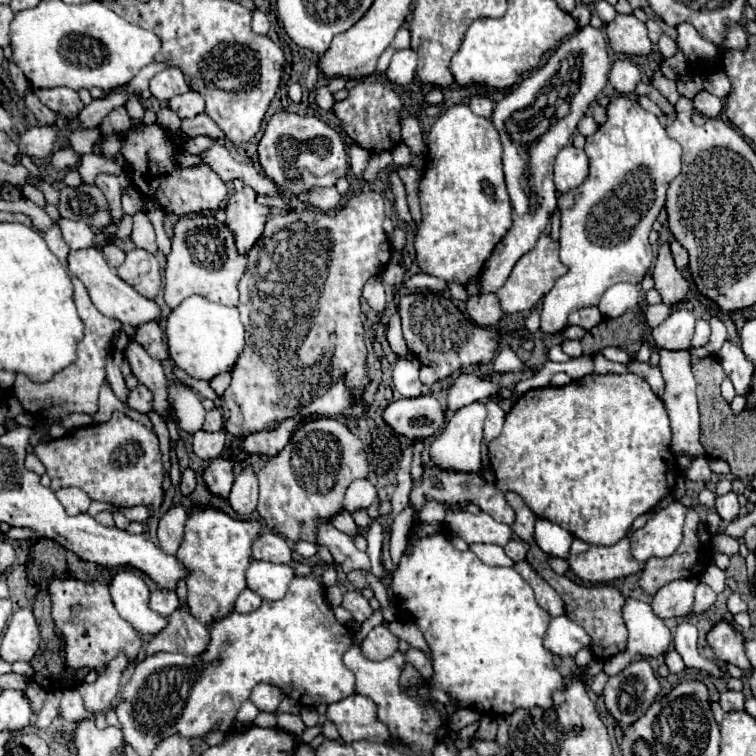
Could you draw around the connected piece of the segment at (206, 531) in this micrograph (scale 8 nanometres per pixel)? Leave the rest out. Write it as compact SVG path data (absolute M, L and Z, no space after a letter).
M212 506L190 508L178 558L188 570L188 606L202 624L210 626L232 612L234 600L246 588L246 568L252 562L252 544L260 530L260 520L236 520Z

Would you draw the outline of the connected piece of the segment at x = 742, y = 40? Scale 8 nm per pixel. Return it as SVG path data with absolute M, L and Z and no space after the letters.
M732 24L732 26L728 26L724 48L728 48L728 50L746 50L746 38L748 38L748 34L742 28L742 24Z

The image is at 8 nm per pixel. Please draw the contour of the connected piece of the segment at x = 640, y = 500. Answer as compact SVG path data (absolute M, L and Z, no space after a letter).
M590 374L580 380L570 382L568 386L562 386L562 388L538 388L538 390L530 390L530 392L522 394L516 400L516 404L512 406L512 410L506 414L500 438L492 440L488 446L489 463L494 472L495 484L500 486L500 490L504 493L508 491L517 493L538 518L560 524L572 536L576 536L588 544L612 546L628 534L632 522L638 516L652 510L664 496L668 496L672 492L672 488L680 476L680 470L678 470L678 462L670 450L670 440L672 440L672 432L670 432L670 420L668 420L666 408L662 406L662 400L646 384L646 380L642 380L636 374Z

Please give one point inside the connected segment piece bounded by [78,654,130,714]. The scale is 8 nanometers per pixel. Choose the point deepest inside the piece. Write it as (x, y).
(98, 697)

